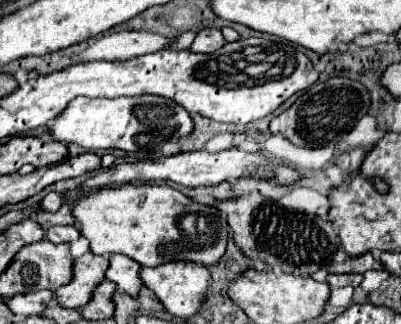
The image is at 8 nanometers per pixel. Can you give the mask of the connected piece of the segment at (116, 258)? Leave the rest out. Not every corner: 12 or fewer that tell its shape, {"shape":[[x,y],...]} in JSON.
{"shape":[[110,254],[106,278],[122,292],[138,296],[138,262]]}

